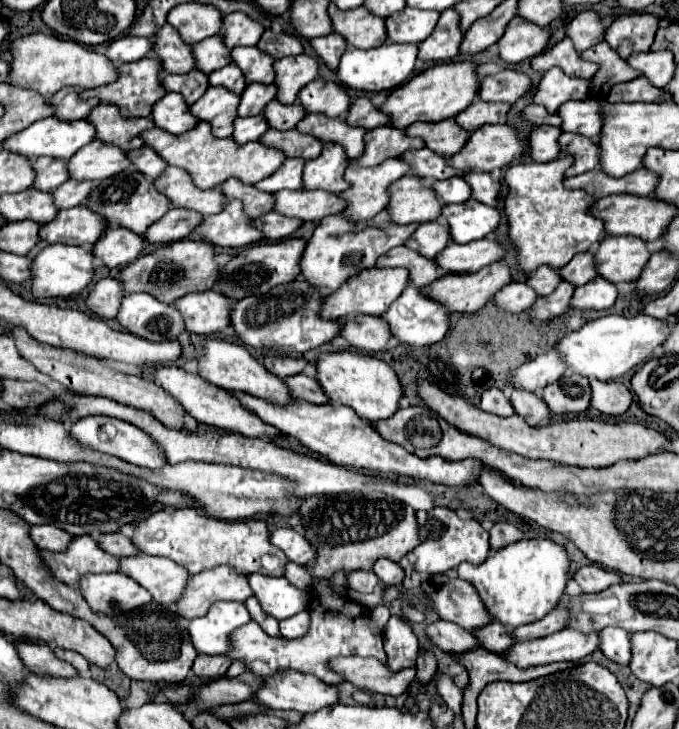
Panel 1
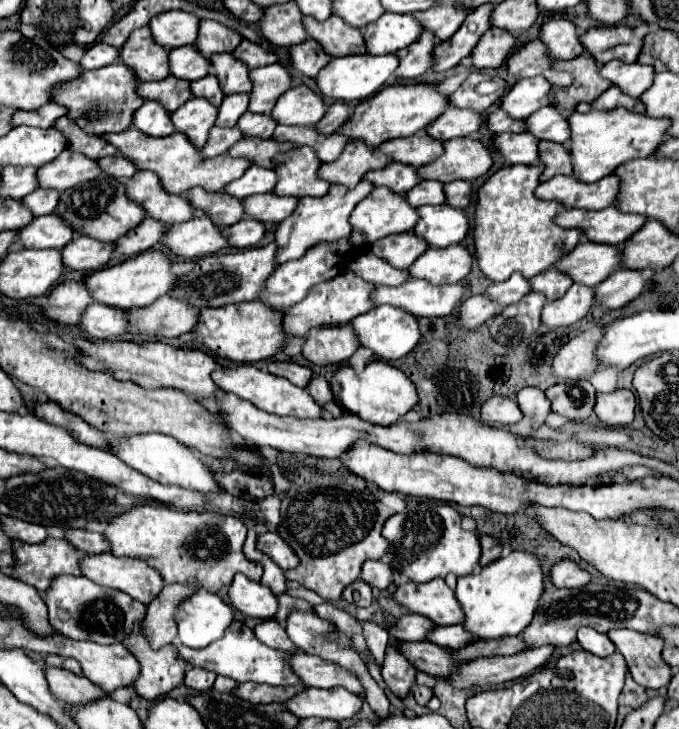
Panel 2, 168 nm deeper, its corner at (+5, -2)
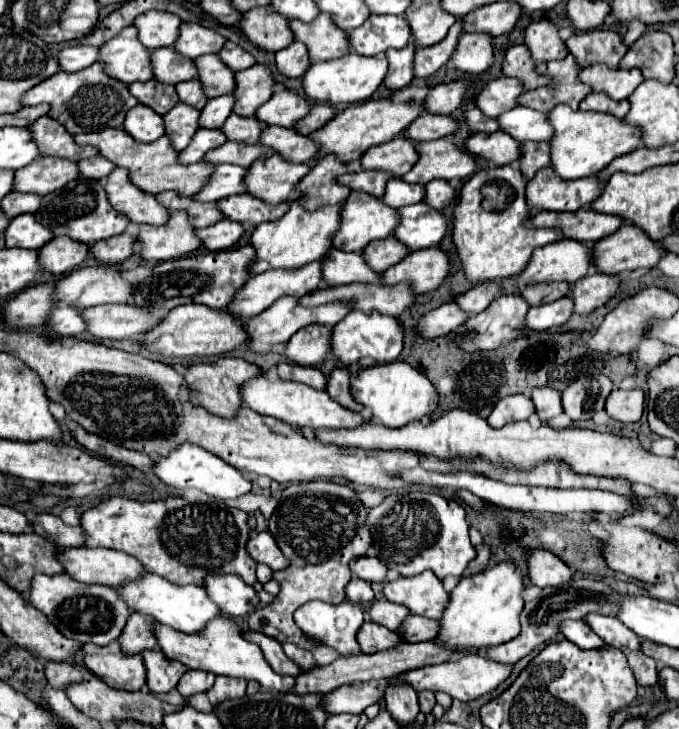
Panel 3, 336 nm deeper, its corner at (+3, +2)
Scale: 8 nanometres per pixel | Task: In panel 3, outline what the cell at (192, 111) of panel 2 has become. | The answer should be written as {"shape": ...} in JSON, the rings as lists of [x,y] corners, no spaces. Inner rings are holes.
{"shape":[[[184,102],[176,104],[170,112],[164,114],[166,134],[170,136],[176,150],[184,150],[192,142],[196,130],[200,128],[198,118],[200,110],[194,110],[194,106],[186,106]]]}

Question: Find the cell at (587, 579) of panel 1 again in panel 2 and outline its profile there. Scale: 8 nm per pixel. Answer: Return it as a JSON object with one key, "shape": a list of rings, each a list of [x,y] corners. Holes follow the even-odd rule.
{"shape":[[[562,560],[558,564],[552,566],[550,570],[550,582],[556,588],[580,588],[584,584],[588,584],[592,580],[592,576],[586,570],[580,570],[580,566],[576,566],[574,562]]]}

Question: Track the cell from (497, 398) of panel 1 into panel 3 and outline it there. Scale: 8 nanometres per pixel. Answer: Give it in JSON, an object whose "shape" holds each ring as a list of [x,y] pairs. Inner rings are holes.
{"shape":[[[516,394],[510,398],[502,398],[502,402],[498,402],[494,406],[492,414],[488,416],[488,424],[492,428],[500,428],[514,420],[526,420],[532,412],[534,412],[534,404],[532,404],[530,396]]]}

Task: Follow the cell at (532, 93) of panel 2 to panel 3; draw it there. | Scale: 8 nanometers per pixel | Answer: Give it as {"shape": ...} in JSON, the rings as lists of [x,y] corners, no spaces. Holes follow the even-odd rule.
{"shape":[[[498,78],[484,86],[484,90],[476,96],[476,106],[488,118],[498,118],[506,110],[512,110],[518,104],[518,98],[526,92],[518,78]]]}

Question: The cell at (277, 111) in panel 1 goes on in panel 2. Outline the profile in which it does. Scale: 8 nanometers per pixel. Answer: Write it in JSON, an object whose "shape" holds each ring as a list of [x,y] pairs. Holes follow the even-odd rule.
{"shape":[[[244,114],[240,118],[240,122],[236,122],[236,126],[242,130],[242,134],[246,138],[270,138],[274,128],[276,128],[276,122],[270,118],[270,116],[264,116],[264,114]]]}

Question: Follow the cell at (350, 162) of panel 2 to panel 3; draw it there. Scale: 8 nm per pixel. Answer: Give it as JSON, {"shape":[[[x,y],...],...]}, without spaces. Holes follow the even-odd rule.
{"shape":[[[326,154],[300,180],[298,190],[304,192],[300,202],[306,202],[304,206],[308,210],[316,210],[322,204],[344,202],[344,198],[350,194],[350,188],[338,184],[336,178],[346,172],[352,172],[352,168],[346,162],[338,160],[338,156],[334,156],[334,154]]]}

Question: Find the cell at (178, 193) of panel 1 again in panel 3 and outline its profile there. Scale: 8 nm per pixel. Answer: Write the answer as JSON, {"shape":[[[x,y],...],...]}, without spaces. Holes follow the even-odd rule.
{"shape":[[[116,168],[106,178],[106,192],[112,208],[126,214],[132,222],[154,224],[154,226],[160,226],[162,222],[166,222],[168,210],[158,202],[156,196],[144,190],[138,190],[138,186],[130,182],[128,170]]]}

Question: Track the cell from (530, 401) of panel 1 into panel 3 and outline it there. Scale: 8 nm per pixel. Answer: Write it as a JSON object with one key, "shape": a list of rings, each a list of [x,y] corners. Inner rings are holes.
{"shape":[[[534,388],[532,390],[532,402],[536,406],[536,414],[542,422],[548,422],[550,418],[558,416],[562,412],[560,404],[560,392],[550,388]]]}

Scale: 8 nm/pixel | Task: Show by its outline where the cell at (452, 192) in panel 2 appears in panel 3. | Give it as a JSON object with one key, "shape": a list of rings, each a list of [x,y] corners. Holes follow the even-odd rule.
{"shape":[[[434,180],[434,182],[426,184],[424,202],[434,206],[436,210],[444,210],[446,206],[450,206],[454,202],[454,198],[456,198],[456,190],[446,180]]]}

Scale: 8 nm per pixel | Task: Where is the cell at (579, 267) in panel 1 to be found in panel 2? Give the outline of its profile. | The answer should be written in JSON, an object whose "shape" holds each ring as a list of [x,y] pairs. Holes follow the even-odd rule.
{"shape":[[[546,270],[538,276],[532,276],[530,280],[532,292],[542,292],[548,300],[558,300],[566,294],[566,290],[572,286],[572,280],[566,274],[560,274],[558,270]]]}

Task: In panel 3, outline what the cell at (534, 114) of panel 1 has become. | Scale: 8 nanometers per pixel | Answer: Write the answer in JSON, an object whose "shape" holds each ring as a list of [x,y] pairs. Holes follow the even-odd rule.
{"shape":[[[470,106],[464,112],[464,116],[466,116],[466,122],[472,128],[472,132],[496,132],[496,130],[500,130],[498,122],[492,118],[486,118],[476,106]]]}

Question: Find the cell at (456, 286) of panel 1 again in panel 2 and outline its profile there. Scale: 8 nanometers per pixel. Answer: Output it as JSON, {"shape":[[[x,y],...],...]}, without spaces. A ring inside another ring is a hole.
{"shape":[[[410,278],[404,286],[376,286],[370,300],[374,306],[390,304],[410,312],[416,318],[434,318],[434,316],[450,316],[464,294],[462,284],[448,286],[432,286],[424,280]]]}

